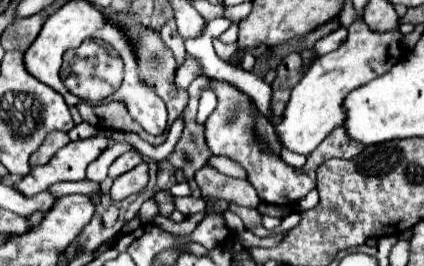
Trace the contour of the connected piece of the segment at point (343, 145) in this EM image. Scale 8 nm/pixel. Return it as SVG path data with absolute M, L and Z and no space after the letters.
M210 81L210 85L216 95L218 95L218 107L216 111L208 117L206 121L206 141L208 147L216 153L216 155L226 155L234 161L238 161L246 173L248 173L248 181L254 185L254 189L258 191L260 201L264 203L276 203L276 205L294 205L298 199L306 197L314 185L316 185L316 169L332 157L340 157L340 159L352 159L356 157L364 147L350 141L344 133L344 129L334 129L310 155L308 161L302 169L294 169L290 165L286 165L284 161L280 161L280 157L272 155L268 149L264 149L262 145L258 145L254 141L252 135L252 111L250 111L250 99L244 97L242 93L238 93L232 85L228 83L214 83Z

